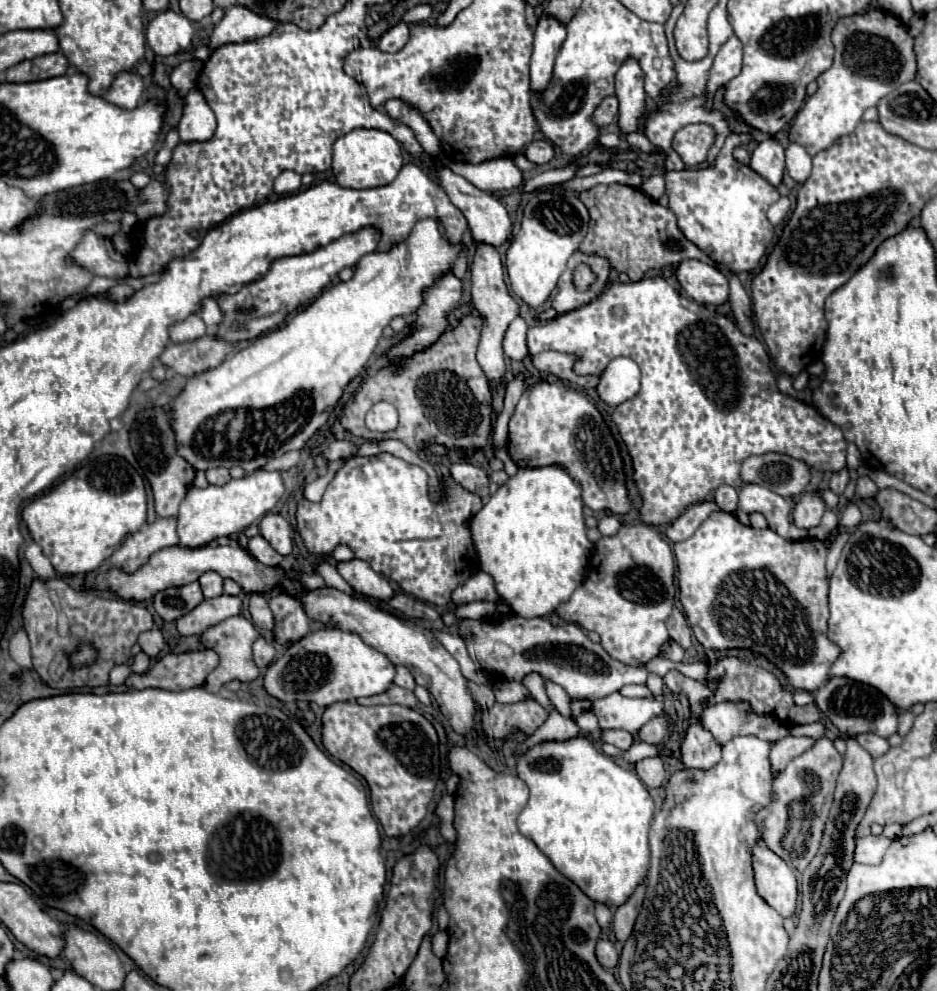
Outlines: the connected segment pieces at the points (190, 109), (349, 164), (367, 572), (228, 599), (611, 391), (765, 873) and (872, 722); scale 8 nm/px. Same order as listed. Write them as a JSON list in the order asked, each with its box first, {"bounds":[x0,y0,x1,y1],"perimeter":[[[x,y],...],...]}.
[{"bounds":[177,87,215,143],"perimeter":[[[197,87],[191,89],[185,97],[183,119],[177,131],[181,143],[203,143],[209,141],[215,133],[215,114]]]},{"bounds":[333,129,403,189],"perimeter":[[[353,129],[339,137],[333,145],[333,175],[341,187],[369,189],[389,185],[403,167],[403,153],[399,143],[379,129]]]},{"bounds":[337,559,395,601],"perimeter":[[[353,559],[347,563],[337,563],[339,575],[361,595],[369,599],[389,601],[395,597],[395,591],[389,580],[379,573],[375,573],[369,563],[361,559]]]},{"bounds":[177,595,241,635],"perimeter":[[[219,595],[215,599],[203,599],[191,613],[177,619],[181,635],[201,635],[205,629],[221,623],[233,615],[239,615],[241,599],[233,595]]]},{"bounds":[597,357,641,407],"perimeter":[[[615,357],[613,361],[609,361],[605,371],[601,373],[597,393],[599,393],[601,401],[617,407],[623,401],[637,395],[639,377],[641,377],[641,371],[633,359]]]},{"bounds":[753,845,797,917],"perimeter":[[[767,845],[753,847],[753,871],[759,897],[781,917],[791,917],[797,903],[797,881],[793,867],[777,857]]]},{"bounds":[815,677,897,737],"perimeter":[[[833,677],[823,687],[817,689],[815,705],[845,737],[853,737],[859,733],[877,733],[879,737],[889,737],[889,735],[897,733],[895,705],[883,693],[879,693],[875,687],[869,687],[865,683],[857,683],[857,681],[845,679],[845,677]]]}]

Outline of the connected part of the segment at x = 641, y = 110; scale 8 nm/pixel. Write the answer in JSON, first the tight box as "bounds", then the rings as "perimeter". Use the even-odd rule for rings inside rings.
{"bounds":[615,57,645,133],"perimeter":[[[629,57],[615,73],[615,95],[619,99],[619,127],[623,133],[637,131],[641,117],[645,115],[645,89],[643,69]]]}

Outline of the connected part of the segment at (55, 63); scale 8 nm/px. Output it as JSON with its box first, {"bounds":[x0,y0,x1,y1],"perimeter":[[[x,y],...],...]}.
{"bounds":[5,51,71,83],"perimeter":[[[57,51],[51,55],[41,55],[31,61],[17,63],[5,71],[5,81],[7,83],[33,83],[33,81],[43,81],[51,77],[59,77],[71,71],[71,65],[67,57]]]}

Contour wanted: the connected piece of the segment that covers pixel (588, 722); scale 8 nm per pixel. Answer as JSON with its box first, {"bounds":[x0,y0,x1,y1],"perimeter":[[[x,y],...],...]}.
{"bounds":[577,713,597,735],"perimeter":[[[583,713],[579,719],[577,719],[579,727],[581,727],[581,733],[583,735],[589,735],[597,729],[597,717],[593,713]]]}

